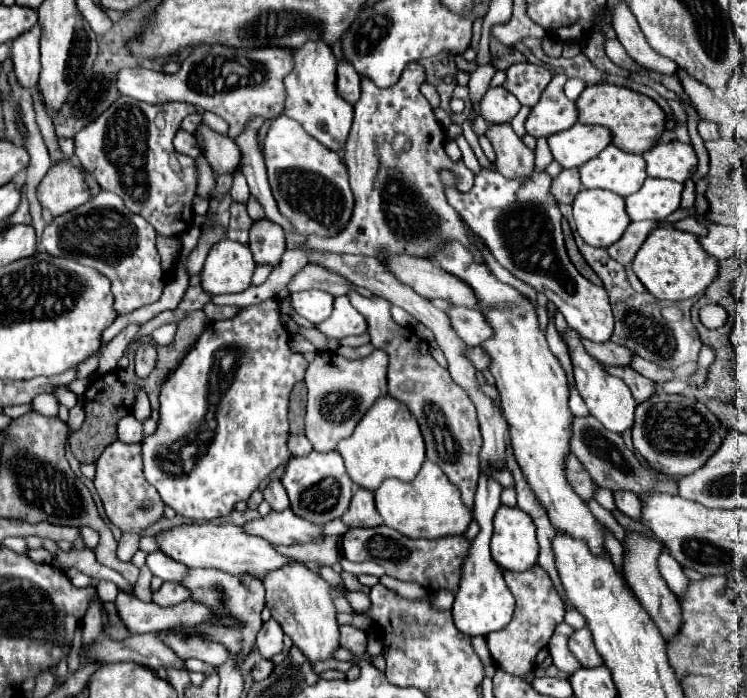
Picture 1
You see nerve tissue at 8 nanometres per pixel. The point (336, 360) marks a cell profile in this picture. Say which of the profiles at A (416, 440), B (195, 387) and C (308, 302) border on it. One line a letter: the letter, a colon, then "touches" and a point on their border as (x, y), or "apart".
A: touches (359, 420)
B: touches (305, 372)
C: apart

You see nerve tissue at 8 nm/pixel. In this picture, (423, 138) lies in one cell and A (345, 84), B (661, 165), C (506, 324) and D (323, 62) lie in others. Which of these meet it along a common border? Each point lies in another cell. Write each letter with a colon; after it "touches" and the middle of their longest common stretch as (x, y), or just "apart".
A: touches (360, 89)
B: apart
C: touches (463, 245)
D: touches (350, 129)

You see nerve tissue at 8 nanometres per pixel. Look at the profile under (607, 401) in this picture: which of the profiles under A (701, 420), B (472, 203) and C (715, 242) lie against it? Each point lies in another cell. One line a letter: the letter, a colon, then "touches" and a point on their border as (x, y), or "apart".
A: touches (634, 416)
B: touches (576, 331)
C: apart

